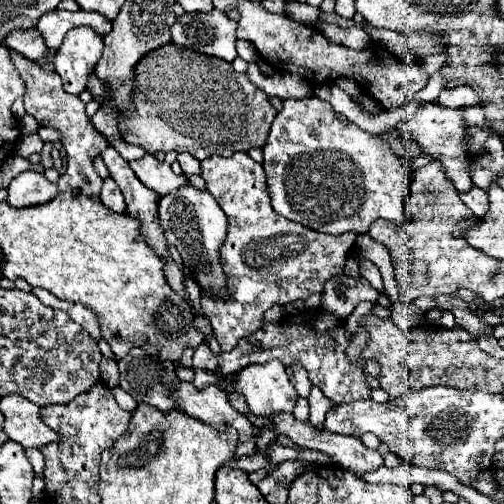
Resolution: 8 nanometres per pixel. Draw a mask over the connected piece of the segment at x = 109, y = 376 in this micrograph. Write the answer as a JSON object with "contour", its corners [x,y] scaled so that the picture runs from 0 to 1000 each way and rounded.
{"contour":[[[202,710],[198,714],[198,738],[202,738],[202,754],[214,762],[214,766],[230,766],[234,762],[234,726],[222,710]]]}

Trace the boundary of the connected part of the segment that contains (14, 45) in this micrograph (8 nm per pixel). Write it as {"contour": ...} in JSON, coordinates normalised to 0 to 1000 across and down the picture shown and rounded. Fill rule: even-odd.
{"contour":[[[56,56],[56,60],[36,60],[36,63],[24,63],[20,71],[8,75],[8,91],[20,91],[24,99],[40,103],[44,111],[67,119],[67,123],[79,123],[95,111],[95,95],[91,95],[91,83],[83,79],[83,67],[71,60],[71,56]]]}

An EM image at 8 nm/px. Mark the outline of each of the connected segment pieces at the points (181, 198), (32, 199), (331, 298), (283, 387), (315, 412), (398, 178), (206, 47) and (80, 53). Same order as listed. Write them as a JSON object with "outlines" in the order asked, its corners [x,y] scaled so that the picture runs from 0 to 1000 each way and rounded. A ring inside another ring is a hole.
{"outlines":[[[[385,369],[353,373],[321,393],[321,429],[317,444],[325,452],[329,476],[357,496],[361,520],[377,532],[389,563],[405,583],[425,583],[433,591],[448,591],[448,540],[437,520],[437,488],[452,460],[452,433],[409,377],[389,377]]],[[[52,337],[40,341],[16,373],[16,405],[24,413],[48,413],[48,409],[71,409],[99,401],[111,389],[111,365],[95,361],[87,345]]],[[[679,540],[647,560],[639,611],[671,623],[675,631],[690,631],[714,599],[746,599],[750,591],[754,579],[722,548],[690,548],[687,540]]],[[[552,714],[488,726],[488,730],[480,730],[480,738],[472,738],[464,746],[464,754],[456,754],[452,746],[433,750],[429,738],[413,738],[413,734],[385,734],[385,738],[389,738],[389,750],[385,750],[389,770],[405,770],[409,762],[429,762],[429,766],[440,766],[444,774],[460,774],[460,778],[484,786],[492,813],[504,825],[532,825],[536,829],[552,817],[579,817],[587,806],[587,794],[591,794],[591,782],[567,746],[567,730]]],[[[619,766],[611,798],[615,798],[615,841],[623,841],[623,849],[643,849],[643,825],[663,802],[627,766]]],[[[627,190],[603,198],[567,198],[567,206],[560,206],[560,218],[548,226],[532,282],[524,290],[520,329],[528,337],[544,417],[556,429],[627,460],[722,464],[750,433],[774,437],[790,448],[806,440],[802,397],[810,381],[810,353],[825,337],[817,329],[817,313],[798,313],[782,306],[766,278],[714,258],[694,238],[679,238],[651,202],[639,202]]],[[[437,20],[417,28],[361,28],[337,56],[341,83],[365,95],[385,95],[448,123],[468,115],[468,44]]],[[[143,56],[139,71],[115,95],[107,127],[111,143],[123,151],[127,179],[139,187],[159,187],[171,179],[175,151],[190,135],[202,111],[202,79],[183,63],[183,56]]]]}

